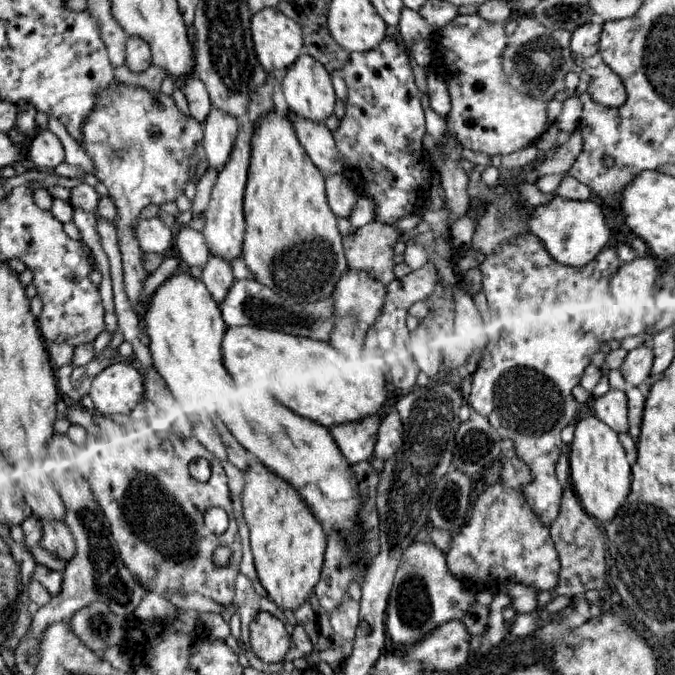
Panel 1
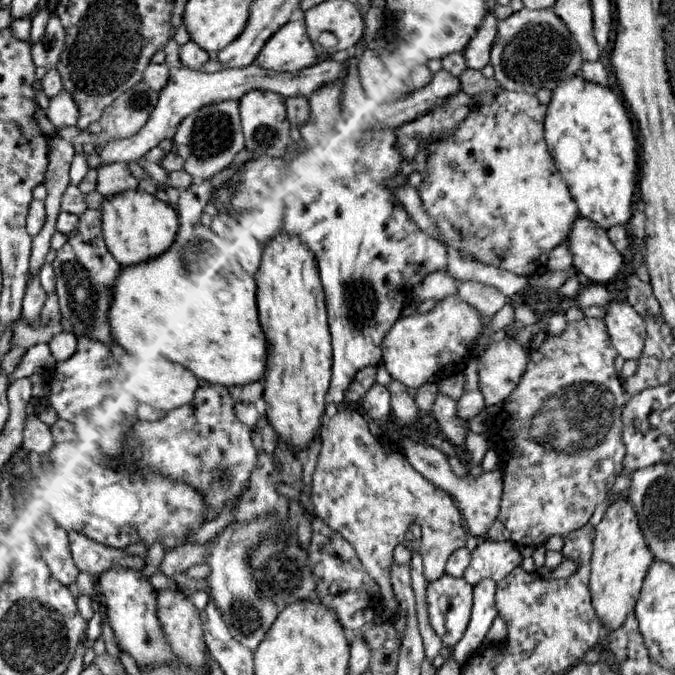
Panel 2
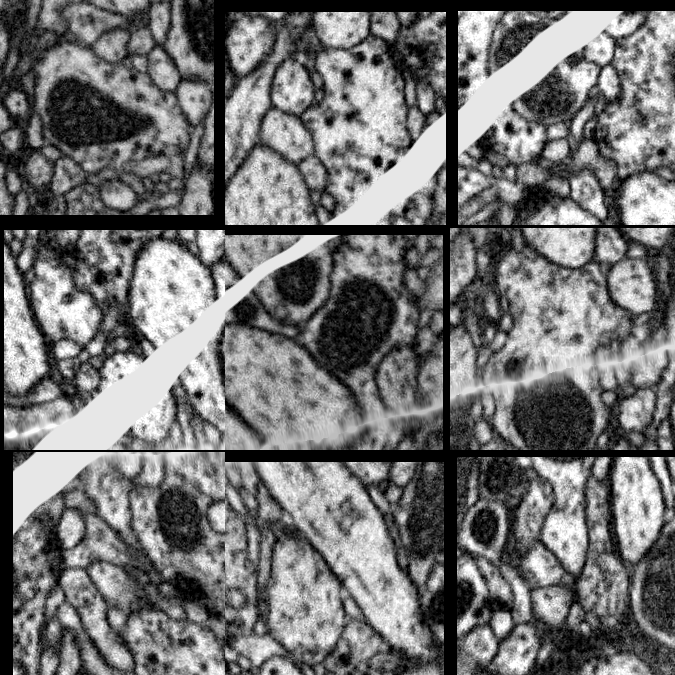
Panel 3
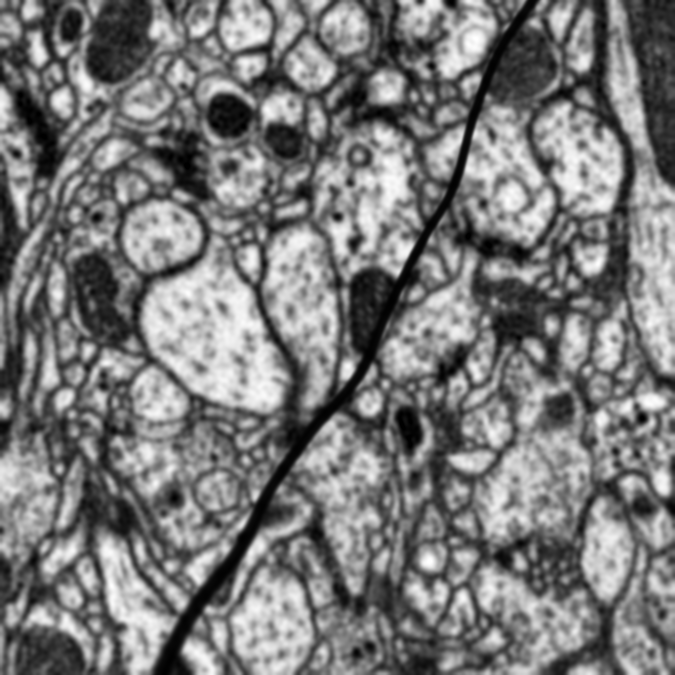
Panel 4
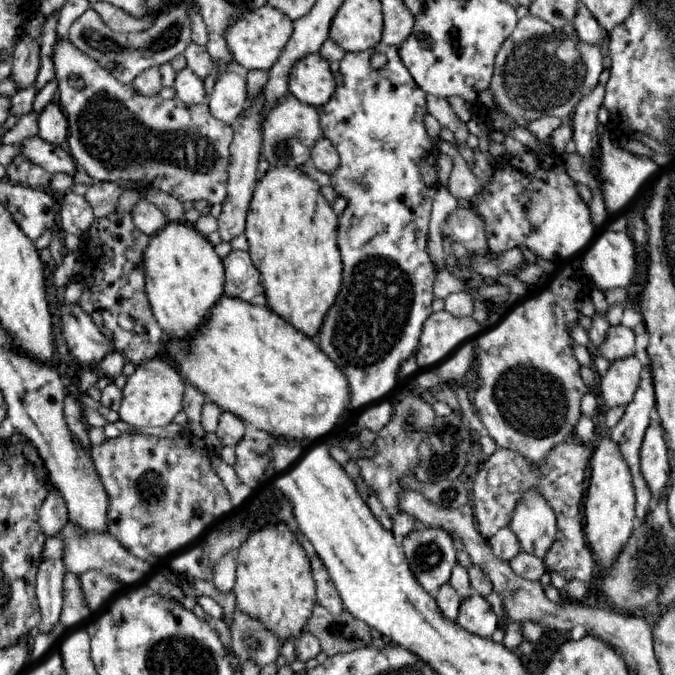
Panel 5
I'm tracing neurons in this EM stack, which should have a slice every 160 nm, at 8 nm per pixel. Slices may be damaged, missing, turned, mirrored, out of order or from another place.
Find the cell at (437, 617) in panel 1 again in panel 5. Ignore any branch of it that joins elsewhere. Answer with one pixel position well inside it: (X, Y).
(430, 555)

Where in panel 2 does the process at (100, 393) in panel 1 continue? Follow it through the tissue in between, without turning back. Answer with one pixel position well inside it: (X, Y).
(157, 381)

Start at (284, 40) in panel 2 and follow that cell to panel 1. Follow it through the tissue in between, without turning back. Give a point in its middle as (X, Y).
(308, 90)

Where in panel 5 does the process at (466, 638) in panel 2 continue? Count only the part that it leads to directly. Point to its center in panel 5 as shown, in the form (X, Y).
(475, 616)

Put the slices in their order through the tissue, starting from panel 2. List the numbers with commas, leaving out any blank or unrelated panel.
2, 4, 5, 3, 1

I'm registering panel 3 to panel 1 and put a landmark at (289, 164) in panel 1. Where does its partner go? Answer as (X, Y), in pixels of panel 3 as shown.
(273, 163)

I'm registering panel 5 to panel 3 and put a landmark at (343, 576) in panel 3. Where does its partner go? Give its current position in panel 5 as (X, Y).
(315, 534)

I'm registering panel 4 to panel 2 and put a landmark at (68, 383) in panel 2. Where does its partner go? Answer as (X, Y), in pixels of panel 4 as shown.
(86, 383)

